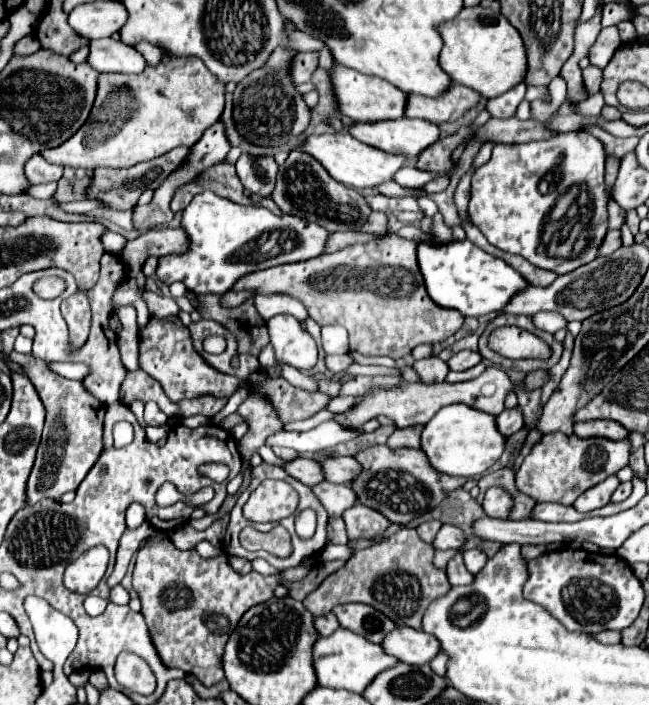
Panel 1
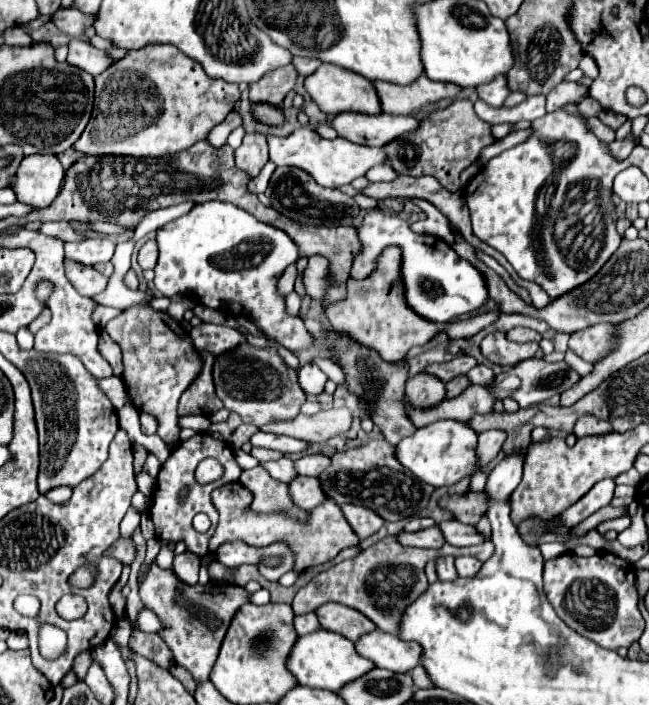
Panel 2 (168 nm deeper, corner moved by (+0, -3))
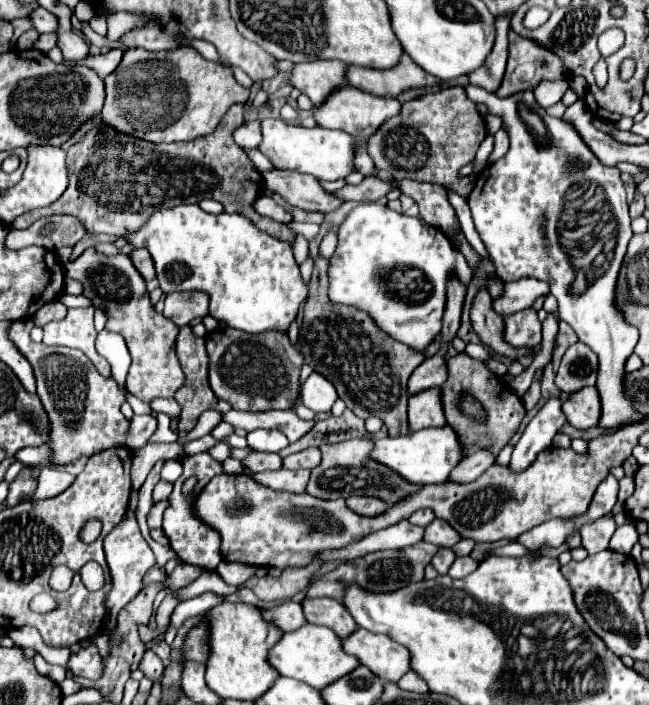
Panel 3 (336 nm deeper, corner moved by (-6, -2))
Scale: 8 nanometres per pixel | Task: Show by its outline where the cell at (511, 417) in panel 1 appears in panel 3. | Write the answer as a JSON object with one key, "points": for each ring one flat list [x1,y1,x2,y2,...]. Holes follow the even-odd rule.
{"points":[[477,451,475,455,467,455,467,459,463,459,463,463,459,463,449,481,457,481,457,483,467,483,467,481,475,481,479,479,491,465,495,463,495,455,491,455,491,451]]}

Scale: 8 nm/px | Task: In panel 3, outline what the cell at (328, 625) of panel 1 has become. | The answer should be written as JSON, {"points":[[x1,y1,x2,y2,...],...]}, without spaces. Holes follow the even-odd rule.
{"points":[[287,601,279,607,263,609,263,617,265,617,265,621,281,627,283,631,297,631,299,627,305,625,305,615,301,609,303,609,301,603]]}

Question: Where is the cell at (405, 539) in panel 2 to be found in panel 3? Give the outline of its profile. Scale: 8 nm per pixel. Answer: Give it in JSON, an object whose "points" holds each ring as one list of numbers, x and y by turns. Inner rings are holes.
{"points":[[399,521,387,529,381,529,377,533,371,533,367,537,363,537,357,543,351,543,349,547,337,549,337,551,325,551,323,555,319,555,319,559,323,561,331,561,331,559,355,559,361,555,367,555,371,551,383,551,383,549,403,549,403,547,411,547,419,541,423,541,423,527,415,527,409,521]]}

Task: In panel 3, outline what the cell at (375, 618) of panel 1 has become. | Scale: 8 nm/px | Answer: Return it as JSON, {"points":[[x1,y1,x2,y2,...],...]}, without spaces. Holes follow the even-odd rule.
{"points":[[305,599,303,613,307,623,325,625,333,629,341,639,357,629,353,615,337,599]]}

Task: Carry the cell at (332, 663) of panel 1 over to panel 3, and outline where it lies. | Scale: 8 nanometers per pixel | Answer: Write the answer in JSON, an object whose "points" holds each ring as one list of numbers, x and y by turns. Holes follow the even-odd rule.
{"points":[[309,623,297,631,283,633,279,643,269,651,269,663,283,677,305,681,307,685,315,689,323,689,335,683,335,679,349,675,351,671,355,671,355,667,361,665,357,659,353,659,353,655,343,653,343,639,339,639,331,629,321,627,321,625,309,625]]}

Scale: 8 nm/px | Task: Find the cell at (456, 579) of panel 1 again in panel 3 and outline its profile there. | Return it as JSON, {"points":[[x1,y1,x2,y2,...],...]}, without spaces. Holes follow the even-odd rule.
{"points":[[441,549,435,557,433,557,433,567,437,569,437,573,439,575,447,575,447,571,449,571,449,567,451,567,451,563,455,561,455,553,453,553,453,549]]}

